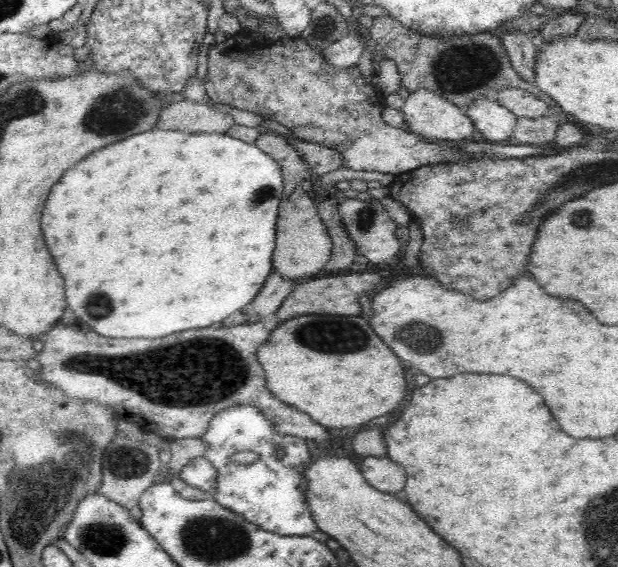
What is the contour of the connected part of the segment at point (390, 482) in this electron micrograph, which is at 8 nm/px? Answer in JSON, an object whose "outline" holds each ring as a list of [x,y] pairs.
{"outline":[[[366,457],[362,461],[360,470],[367,481],[370,481],[370,485],[386,493],[396,493],[406,483],[406,471],[400,465],[392,463],[390,459]]]}

